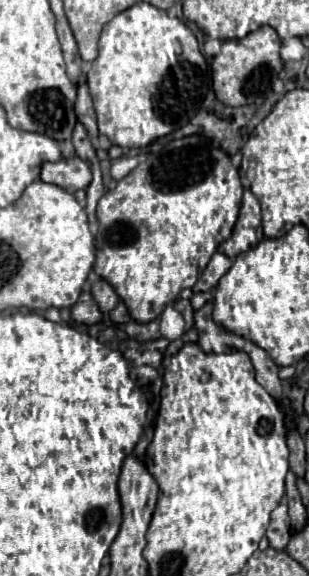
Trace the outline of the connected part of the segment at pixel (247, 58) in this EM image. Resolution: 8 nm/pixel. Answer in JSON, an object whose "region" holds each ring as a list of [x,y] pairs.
{"region":[[[262,26],[240,40],[226,40],[222,44],[222,52],[212,60],[212,86],[216,98],[226,106],[254,104],[256,98],[266,96],[272,90],[280,70],[280,38],[274,28]]]}

